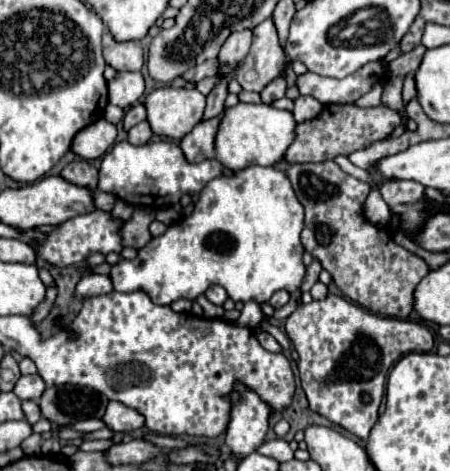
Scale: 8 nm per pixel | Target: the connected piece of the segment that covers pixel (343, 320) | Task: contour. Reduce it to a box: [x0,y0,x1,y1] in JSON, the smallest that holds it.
[285,292,433,440]

